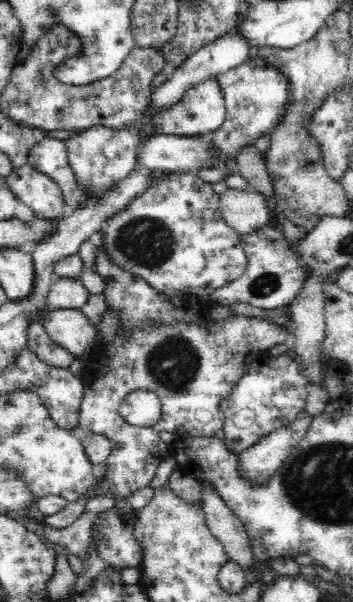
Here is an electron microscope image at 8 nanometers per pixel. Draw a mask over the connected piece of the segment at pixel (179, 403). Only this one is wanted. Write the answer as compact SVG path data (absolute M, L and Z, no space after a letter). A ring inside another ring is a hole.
M230 315L225 320L208 321L208 325L194 325L184 320L175 324L146 325L135 332L120 332L110 341L106 349L106 363L102 367L88 367L83 378L84 391L81 396L78 429L84 433L106 435L113 444L110 456L105 462L110 494L116 498L115 508L128 509L125 498L141 488L147 487L161 463L158 446L160 432L184 433L190 436L215 436L218 429L224 428L224 412L220 409L223 399L236 387L236 383L248 373L252 361L262 356L271 347L280 345L292 331L282 329L265 319L247 318L243 315ZM133 391L152 391L161 401L160 419L153 427L131 426L119 414L120 403Z

